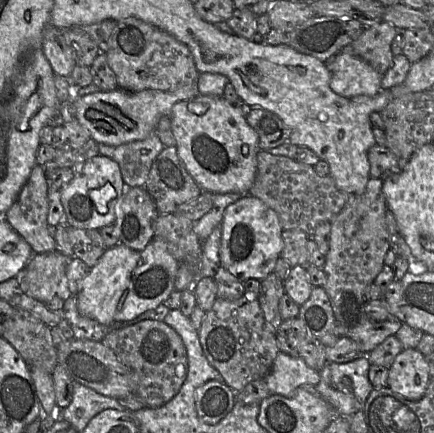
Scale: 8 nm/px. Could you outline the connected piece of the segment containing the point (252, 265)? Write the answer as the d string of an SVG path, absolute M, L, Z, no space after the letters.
M242 195L227 206L221 222L220 266L227 269L241 282L250 278L263 280L274 271L284 247L282 226L277 213L259 198Z

